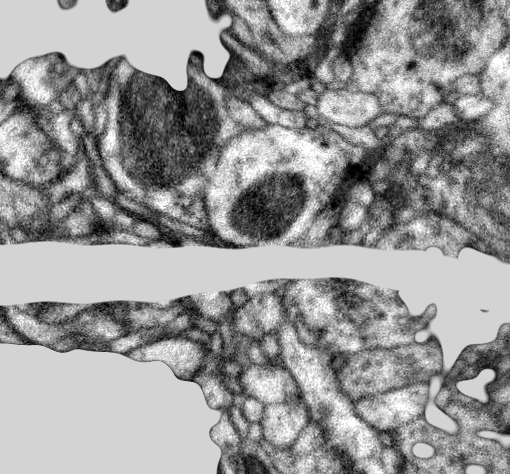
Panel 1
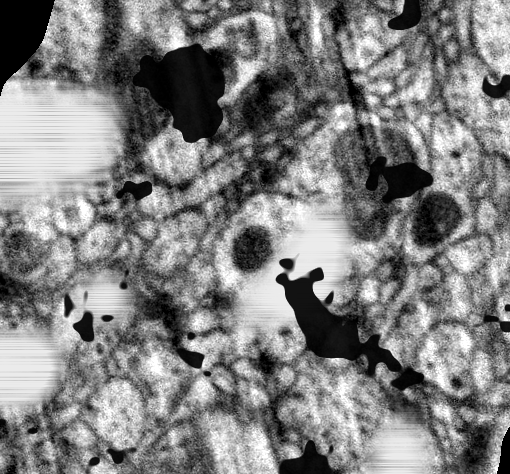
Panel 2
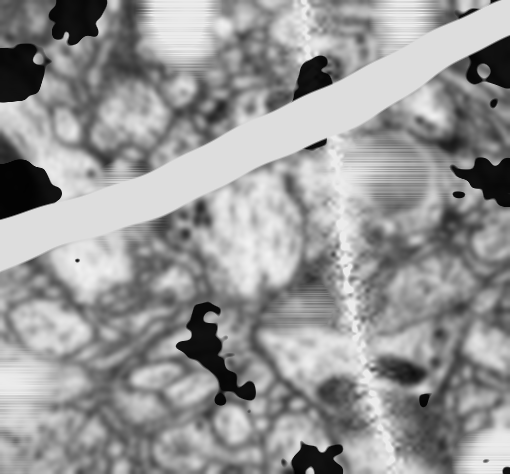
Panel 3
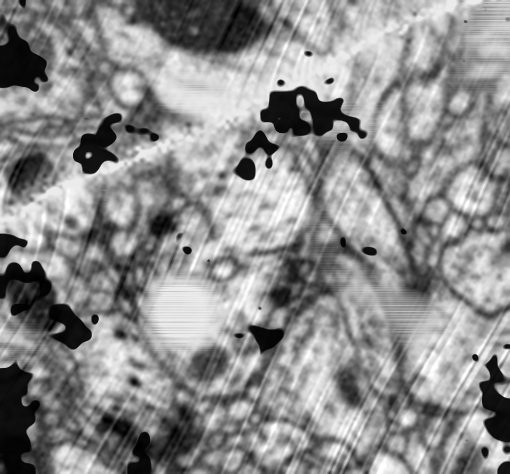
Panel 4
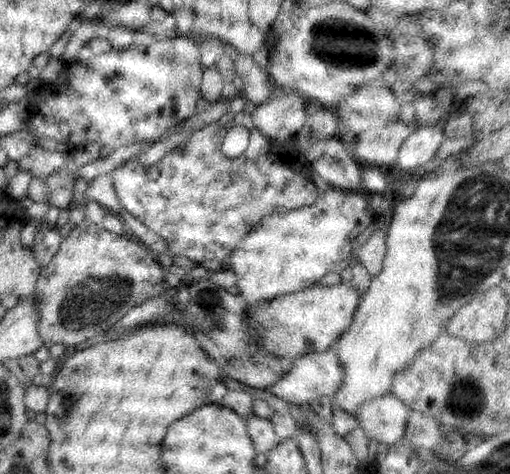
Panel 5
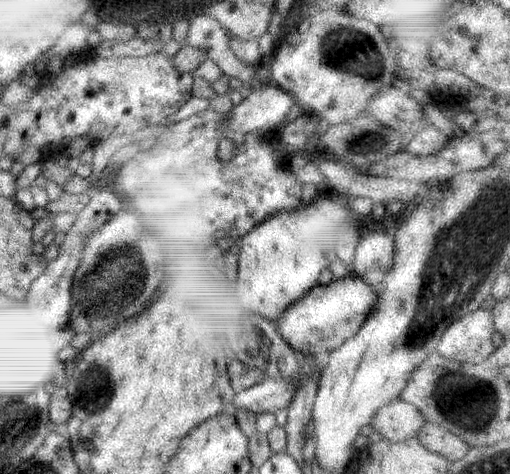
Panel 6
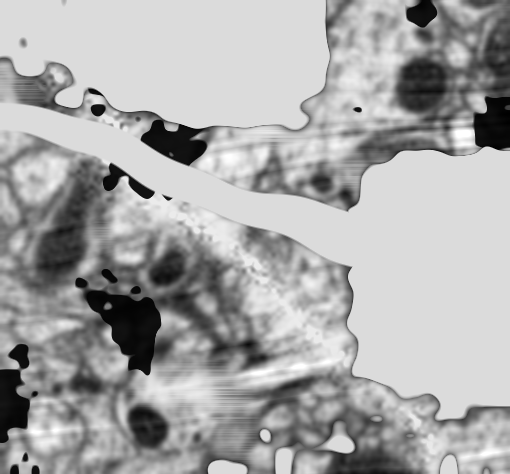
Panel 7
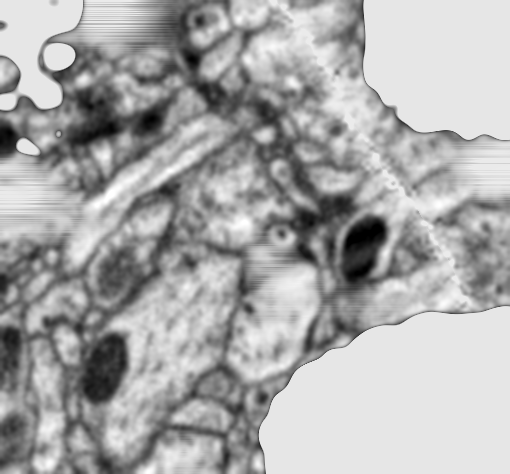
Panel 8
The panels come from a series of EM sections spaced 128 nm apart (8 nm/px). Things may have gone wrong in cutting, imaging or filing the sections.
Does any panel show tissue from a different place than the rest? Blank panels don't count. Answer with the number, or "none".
none

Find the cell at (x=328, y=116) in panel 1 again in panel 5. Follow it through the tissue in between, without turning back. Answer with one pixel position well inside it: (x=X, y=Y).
(x=282, y=119)

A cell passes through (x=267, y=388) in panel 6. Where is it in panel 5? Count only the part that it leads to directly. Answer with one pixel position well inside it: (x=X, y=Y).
(x=316, y=374)

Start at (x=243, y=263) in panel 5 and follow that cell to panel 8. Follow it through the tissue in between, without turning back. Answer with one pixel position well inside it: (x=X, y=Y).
(x=271, y=330)

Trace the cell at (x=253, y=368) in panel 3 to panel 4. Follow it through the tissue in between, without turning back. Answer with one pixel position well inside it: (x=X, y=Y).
(x=464, y=140)

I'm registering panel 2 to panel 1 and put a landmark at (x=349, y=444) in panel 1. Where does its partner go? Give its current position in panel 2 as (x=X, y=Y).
(x=41, y=273)

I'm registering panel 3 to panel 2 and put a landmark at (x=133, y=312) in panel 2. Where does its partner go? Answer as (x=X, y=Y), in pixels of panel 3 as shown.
(x=165, y=336)

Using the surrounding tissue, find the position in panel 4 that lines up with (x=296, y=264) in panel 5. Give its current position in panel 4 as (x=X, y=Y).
(x=280, y=185)

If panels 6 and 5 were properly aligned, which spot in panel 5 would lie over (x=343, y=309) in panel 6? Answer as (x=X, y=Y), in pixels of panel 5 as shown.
(x=351, y=304)

